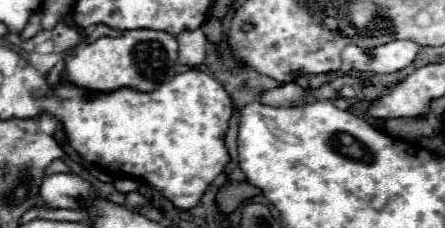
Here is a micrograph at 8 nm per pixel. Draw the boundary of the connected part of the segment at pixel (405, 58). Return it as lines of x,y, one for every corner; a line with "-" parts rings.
393,40
375,50
359,50
357,46
347,46
343,50
343,72
349,70
371,70
377,74
391,74
409,66
417,52
419,44
413,40

